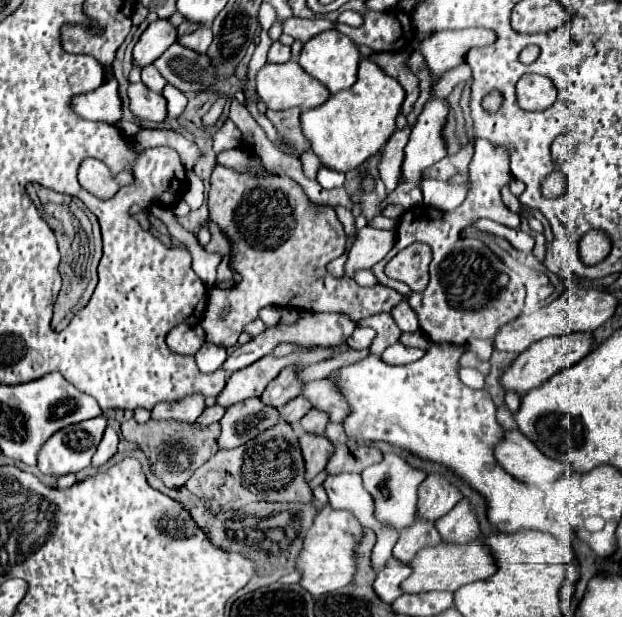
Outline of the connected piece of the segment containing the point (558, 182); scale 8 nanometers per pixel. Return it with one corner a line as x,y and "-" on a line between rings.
555,171
542,181
542,194
547,198
555,198
565,192
566,186
564,175
560,171

